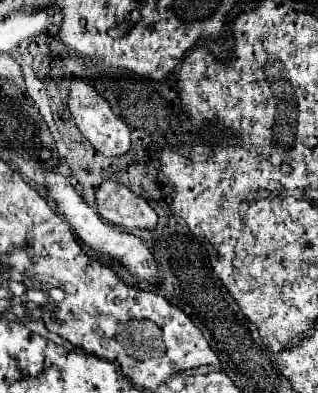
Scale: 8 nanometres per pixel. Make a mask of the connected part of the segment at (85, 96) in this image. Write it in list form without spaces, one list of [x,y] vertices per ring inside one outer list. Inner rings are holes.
[[[75,80],[71,82],[69,86],[69,100],[67,100],[67,106],[69,106],[69,112],[77,124],[77,128],[81,130],[81,134],[106,157],[117,156],[128,151],[131,145],[130,139],[130,127],[125,124],[119,116],[113,114],[111,106],[107,104],[107,100],[103,96],[97,94],[97,90],[87,84],[85,80]],[[103,146],[103,150],[101,150]]]

